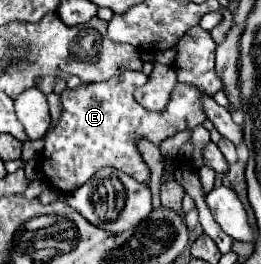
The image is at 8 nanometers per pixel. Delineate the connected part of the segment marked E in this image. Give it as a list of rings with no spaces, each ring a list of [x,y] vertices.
[[[124,72],[106,82],[96,82],[80,86],[76,90],[62,92],[62,116],[58,126],[50,128],[46,134],[46,144],[40,154],[40,168],[46,182],[60,190],[72,192],[94,176],[96,170],[112,166],[132,176],[136,182],[150,180],[150,168],[144,164],[134,140],[144,136],[154,144],[160,144],[164,138],[174,136],[182,130],[192,130],[206,120],[200,106],[202,92],[190,84],[178,84],[168,108],[164,112],[144,112],[144,108],[134,100],[132,92],[138,86],[144,86],[148,76],[142,72]]]

